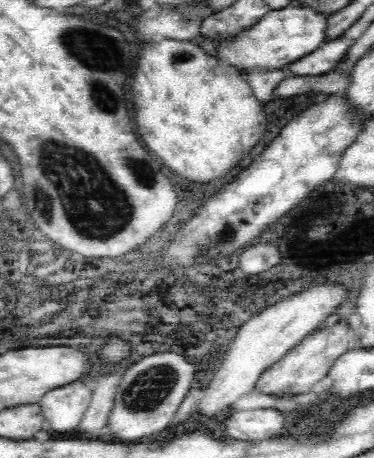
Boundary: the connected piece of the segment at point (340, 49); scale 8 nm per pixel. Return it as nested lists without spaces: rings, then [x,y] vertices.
[[[341,36],[333,41],[321,43],[320,46],[304,55],[290,65],[296,76],[321,75],[331,71],[345,59],[354,39]]]

